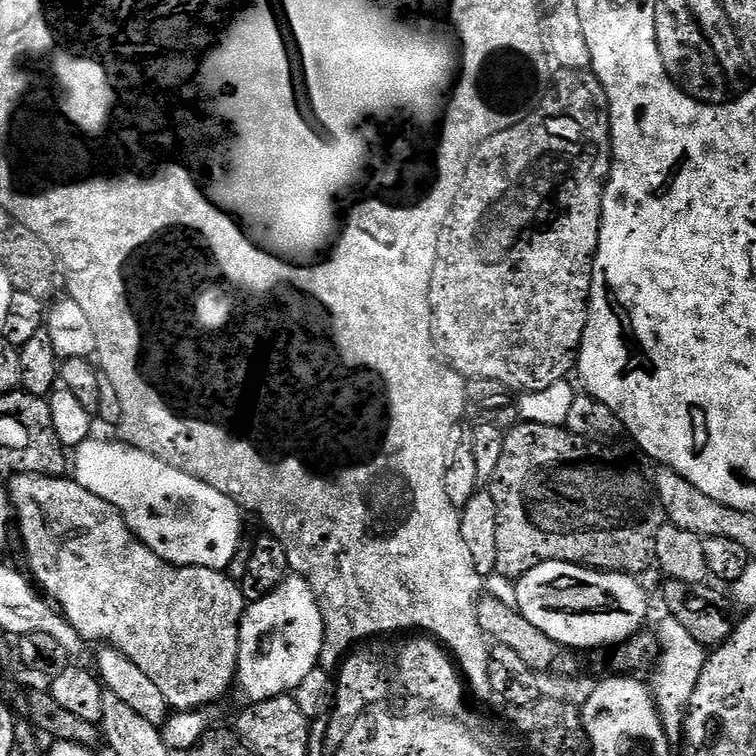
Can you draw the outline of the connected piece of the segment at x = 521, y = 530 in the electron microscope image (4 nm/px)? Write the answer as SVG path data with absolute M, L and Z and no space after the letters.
M527 422L517 423L504 433L505 446L502 456L494 470L494 478L490 491L494 498L494 506L498 506L498 562L495 573L513 582L525 576L534 566L545 564L551 560L567 564L581 564L584 568L595 568L598 572L624 572L627 576L639 577L648 567L656 564L656 547L658 546L658 530L666 523L662 498L658 498L658 490L653 473L644 469L645 461L627 460L624 456L612 457L605 445L600 442L585 440L583 436L575 436L567 428L558 425L540 425Z

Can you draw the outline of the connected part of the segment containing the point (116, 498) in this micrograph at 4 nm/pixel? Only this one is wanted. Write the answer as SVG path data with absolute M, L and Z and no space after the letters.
M119 439L83 440L74 450L74 479L90 494L98 494L110 506L120 511L120 516L128 524L128 529L154 554L158 554L166 562L180 566L198 566L199 568L227 569L228 563L236 556L240 548L240 516L242 509L236 505L222 490L214 490L214 486L206 486L198 478L186 474L166 463L162 458L150 454L146 450L138 450L134 446Z

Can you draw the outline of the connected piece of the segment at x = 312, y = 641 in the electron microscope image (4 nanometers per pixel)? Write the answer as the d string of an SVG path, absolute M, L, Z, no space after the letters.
M289 574L266 598L253 600L244 609L236 678L245 701L269 700L295 693L302 680L318 667L323 645L320 598L301 576Z

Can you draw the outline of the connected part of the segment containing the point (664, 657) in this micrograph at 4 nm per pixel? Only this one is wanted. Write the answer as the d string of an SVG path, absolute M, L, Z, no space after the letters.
M665 615L658 631L658 643L660 655L654 665L650 687L653 696L656 697L656 709L660 712L660 721L664 724L664 730L669 737L676 738L681 735L685 715L691 705L692 695L698 686L698 678L704 669L706 650L687 630L682 627L673 616Z

